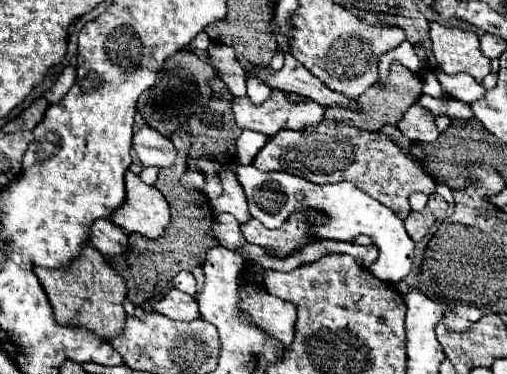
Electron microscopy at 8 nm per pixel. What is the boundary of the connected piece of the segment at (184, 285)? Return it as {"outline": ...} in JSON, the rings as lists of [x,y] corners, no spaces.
{"outline":[[[179,272],[175,278],[173,278],[173,286],[179,288],[181,292],[185,294],[191,294],[195,296],[197,294],[197,288],[195,288],[195,278],[191,272]]]}

